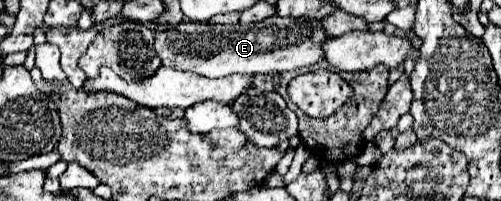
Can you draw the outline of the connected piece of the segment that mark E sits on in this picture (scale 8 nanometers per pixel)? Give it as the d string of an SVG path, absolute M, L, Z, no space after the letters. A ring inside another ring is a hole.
M271 16L257 24L225 26L225 24L197 24L181 22L167 32L155 32L155 50L163 66L175 70L191 70L207 78L221 78L229 74L275 74L303 66L313 66L325 58L323 42L331 36L313 18L283 18Z

